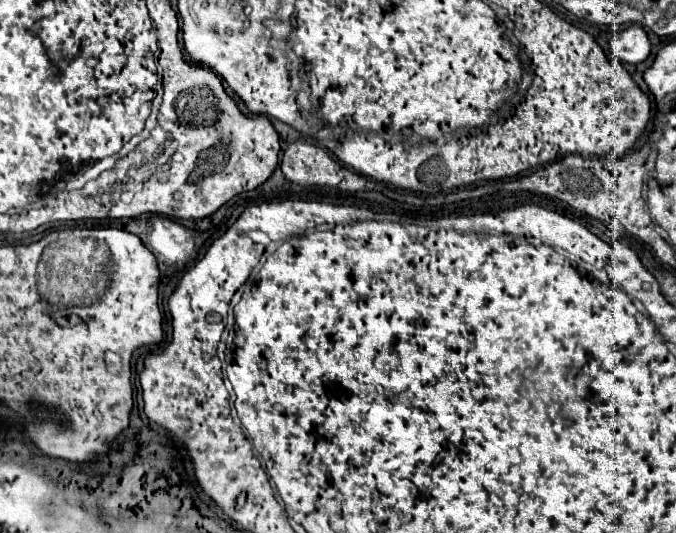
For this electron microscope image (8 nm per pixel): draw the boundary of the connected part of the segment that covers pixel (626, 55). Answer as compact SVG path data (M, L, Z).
M630 26L612 40L612 52L620 62L640 64L650 54L650 40L640 26Z

